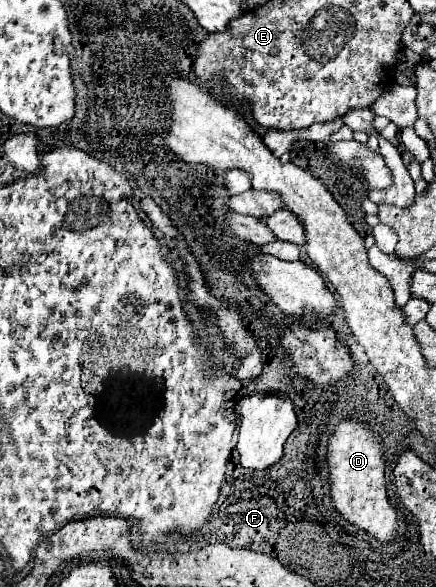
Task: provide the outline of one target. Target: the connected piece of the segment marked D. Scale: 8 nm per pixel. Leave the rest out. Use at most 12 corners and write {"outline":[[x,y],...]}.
{"outline":[[340,421],[328,445],[334,507],[388,543],[384,455],[372,431]]}

